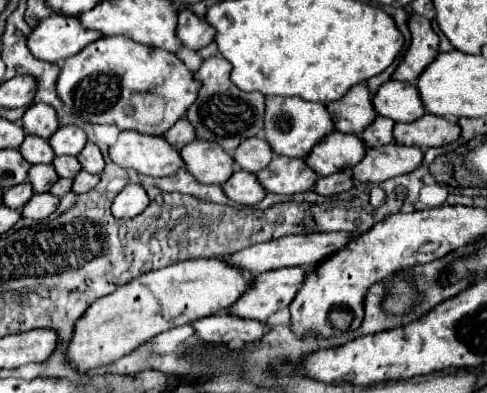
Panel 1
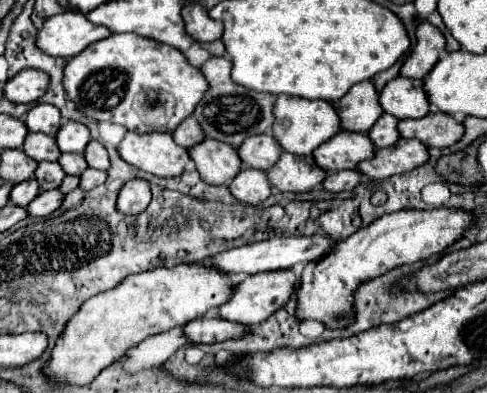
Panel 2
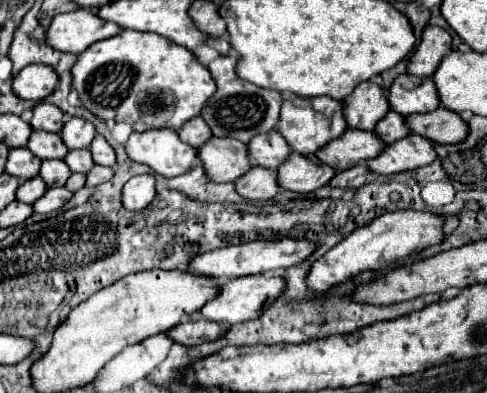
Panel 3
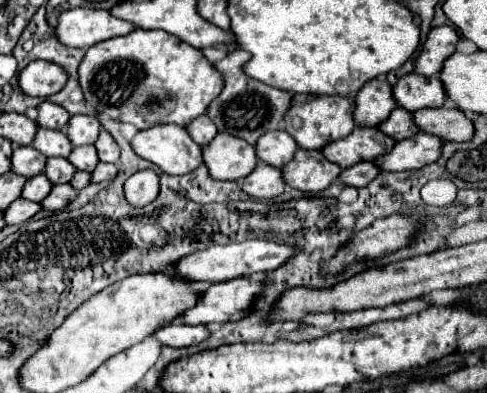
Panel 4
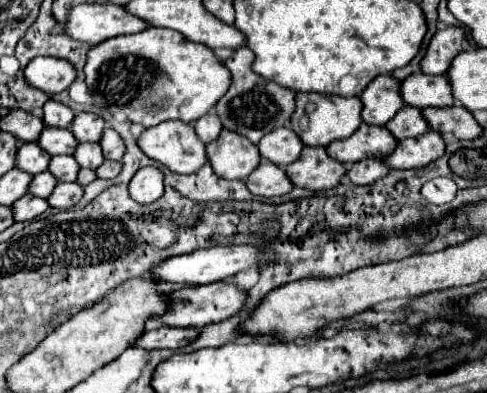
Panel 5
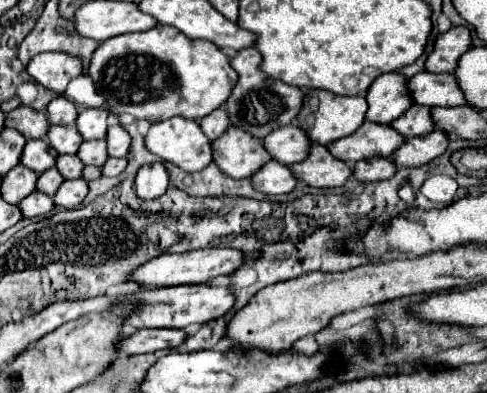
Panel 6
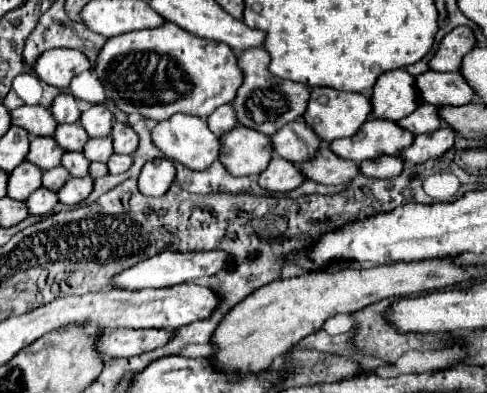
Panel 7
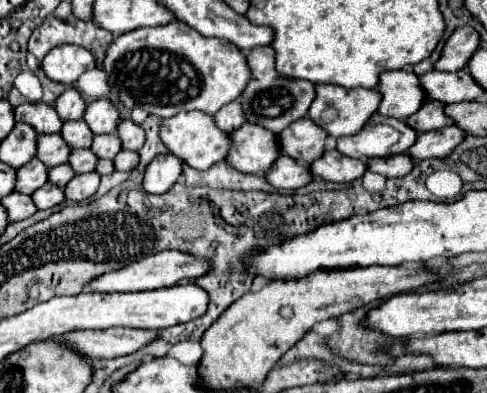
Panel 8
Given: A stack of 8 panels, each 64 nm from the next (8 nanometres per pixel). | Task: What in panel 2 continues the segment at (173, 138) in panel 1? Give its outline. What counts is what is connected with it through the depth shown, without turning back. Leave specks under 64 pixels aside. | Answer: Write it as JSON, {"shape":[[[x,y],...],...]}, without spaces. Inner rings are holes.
{"shape":[[[186,118],[174,132],[172,132],[174,140],[180,144],[180,146],[186,146],[186,148],[192,148],[194,144],[200,144],[206,136],[204,136],[204,130],[200,128],[200,124],[196,124],[196,120]]]}

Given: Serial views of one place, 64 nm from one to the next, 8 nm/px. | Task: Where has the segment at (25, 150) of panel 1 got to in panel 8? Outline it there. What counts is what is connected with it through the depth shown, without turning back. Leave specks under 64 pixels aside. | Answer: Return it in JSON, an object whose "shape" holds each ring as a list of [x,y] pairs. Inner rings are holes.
{"shape":[[[84,120],[64,122],[60,134],[70,148],[90,148],[94,140],[94,132],[88,128],[88,124],[84,124]]]}

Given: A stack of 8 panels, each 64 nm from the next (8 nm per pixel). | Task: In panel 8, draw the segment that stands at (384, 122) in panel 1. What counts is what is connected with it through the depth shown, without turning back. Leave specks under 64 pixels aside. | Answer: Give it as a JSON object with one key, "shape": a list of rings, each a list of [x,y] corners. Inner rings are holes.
{"shape":[[[426,100],[422,108],[406,120],[406,124],[412,126],[416,132],[428,132],[428,130],[450,126],[452,120],[444,116],[444,104],[436,104],[436,100]]]}

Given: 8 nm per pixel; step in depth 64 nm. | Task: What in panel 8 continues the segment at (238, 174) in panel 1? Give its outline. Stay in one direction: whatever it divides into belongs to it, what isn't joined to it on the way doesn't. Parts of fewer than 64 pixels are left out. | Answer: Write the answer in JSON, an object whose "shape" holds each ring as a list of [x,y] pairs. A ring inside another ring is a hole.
{"shape":[[[284,154],[266,172],[266,178],[278,190],[296,190],[314,180],[306,164],[300,164],[298,160],[292,160],[290,156],[284,156]]]}

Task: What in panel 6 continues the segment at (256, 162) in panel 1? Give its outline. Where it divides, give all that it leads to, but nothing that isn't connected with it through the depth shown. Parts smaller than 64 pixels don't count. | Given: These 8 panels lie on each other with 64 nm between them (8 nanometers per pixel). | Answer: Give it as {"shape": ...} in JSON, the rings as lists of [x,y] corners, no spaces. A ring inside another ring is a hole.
{"shape":[[[294,124],[268,134],[264,138],[264,146],[272,154],[272,158],[288,166],[308,158],[308,152],[312,148],[312,144],[308,144],[308,136],[304,136],[304,132],[300,132],[300,128],[296,128]]]}

